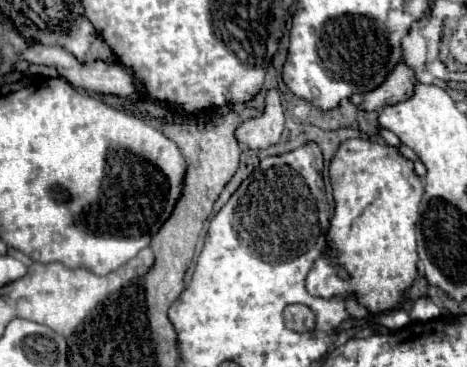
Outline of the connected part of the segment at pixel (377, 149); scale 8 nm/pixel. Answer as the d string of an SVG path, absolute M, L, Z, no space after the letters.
M362 138L346 140L332 164L330 164L330 180L334 188L334 218L330 222L328 230L328 244L332 248L334 260L344 266L350 274L348 280L338 278L336 266L328 260L328 256L320 256L314 264L314 268L308 274L306 288L314 296L332 298L332 296L350 296L352 292L360 298L360 304L366 306L370 312L384 312L398 304L402 292L412 286L416 278L416 220L418 220L418 206L424 194L424 180L414 174L414 166L410 160L406 160L398 148L392 148L388 144L378 144Z

